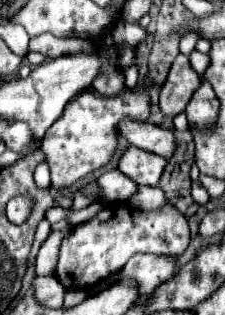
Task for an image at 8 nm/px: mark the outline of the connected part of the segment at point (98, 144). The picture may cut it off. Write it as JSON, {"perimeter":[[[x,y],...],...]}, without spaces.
{"perimeter":[[[131,88],[117,96],[101,96],[93,90],[85,90],[65,106],[61,118],[47,130],[43,138],[43,152],[51,170],[51,186],[63,188],[73,186],[77,180],[85,178],[89,172],[99,170],[109,164],[117,152],[117,126],[125,118],[145,122],[151,110],[151,96],[147,88]]]}

